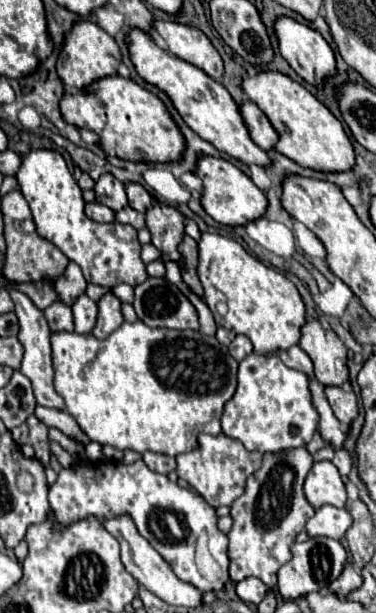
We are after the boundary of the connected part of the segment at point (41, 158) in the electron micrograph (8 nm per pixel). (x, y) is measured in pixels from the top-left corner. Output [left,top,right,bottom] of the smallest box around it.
[17,150,149,288]

